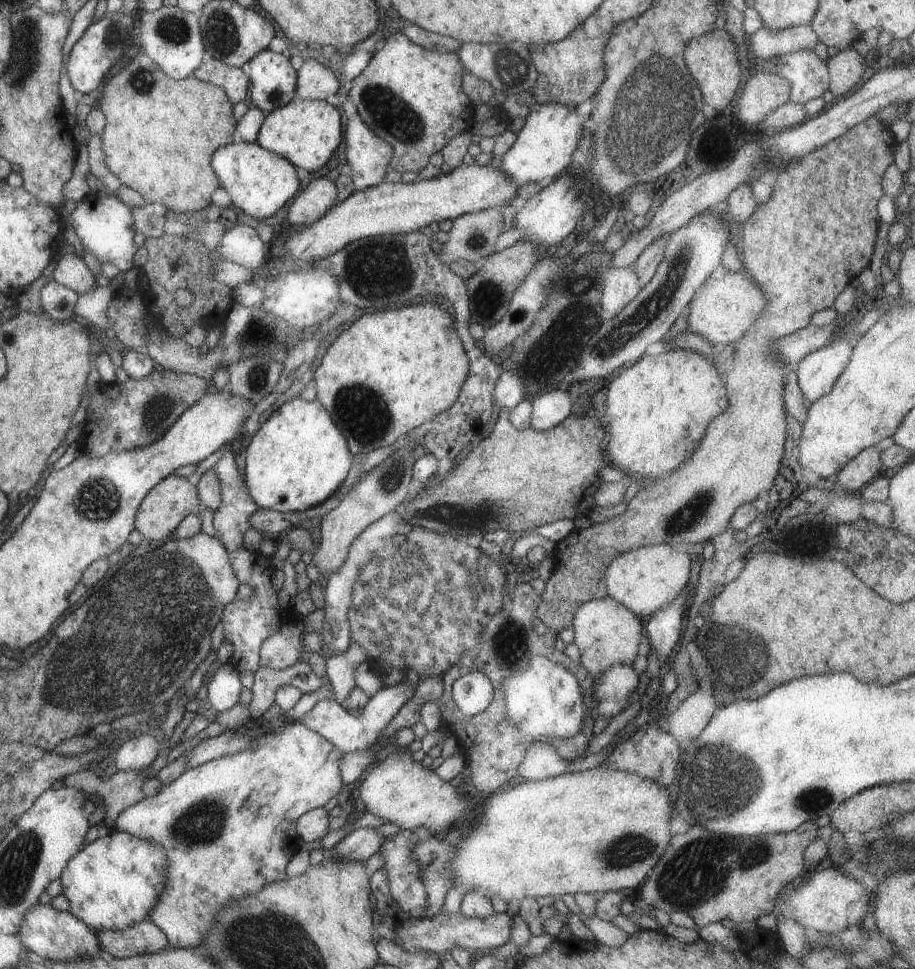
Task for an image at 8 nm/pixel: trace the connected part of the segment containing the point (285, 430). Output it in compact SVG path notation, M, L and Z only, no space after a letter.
M299 397L281 404L272 412L252 436L245 452L243 480L251 500L259 509L277 512L303 512L327 500L341 486L352 463L352 454L341 434L333 424L327 410L317 402L306 401Z

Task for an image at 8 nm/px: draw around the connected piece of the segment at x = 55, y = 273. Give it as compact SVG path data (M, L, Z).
M65 252L52 271L52 279L63 286L69 287L75 294L87 294L95 290L95 276L89 271L83 259L75 253Z

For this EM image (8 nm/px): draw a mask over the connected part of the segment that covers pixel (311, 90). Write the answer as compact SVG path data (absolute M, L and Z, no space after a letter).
M311 54L311 59L302 60L301 66L296 70L296 96L300 99L325 99L331 94L340 93L342 87L336 79L329 67L312 59Z

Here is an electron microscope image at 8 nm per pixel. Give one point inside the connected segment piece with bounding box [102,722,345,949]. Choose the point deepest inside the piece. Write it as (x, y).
(228, 826)

